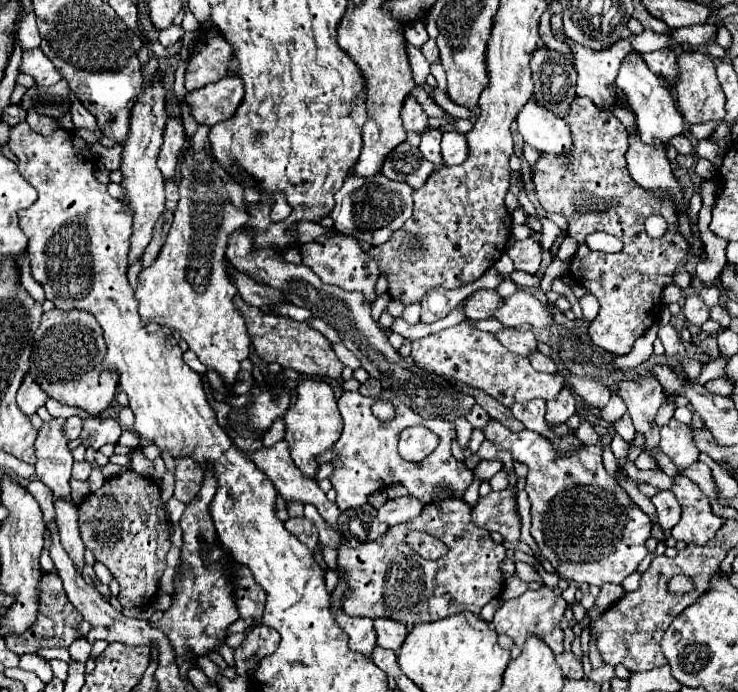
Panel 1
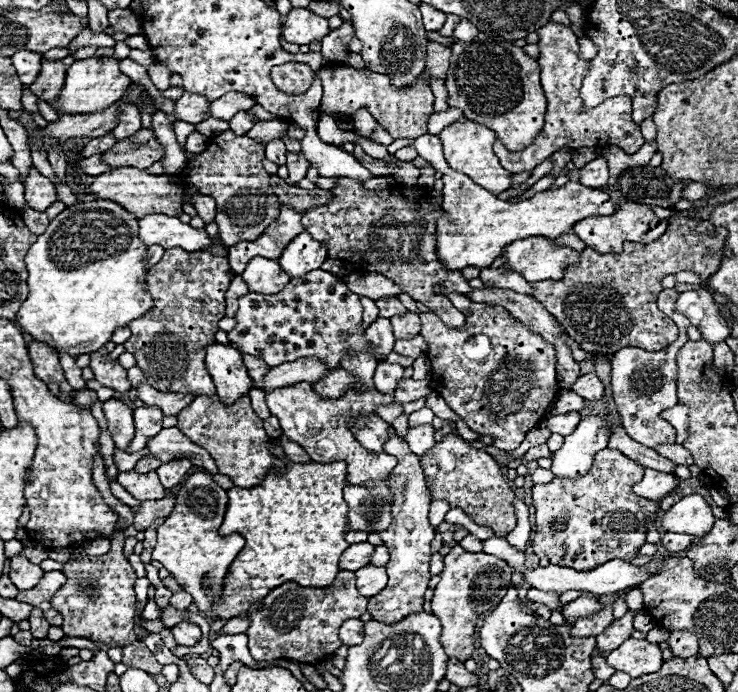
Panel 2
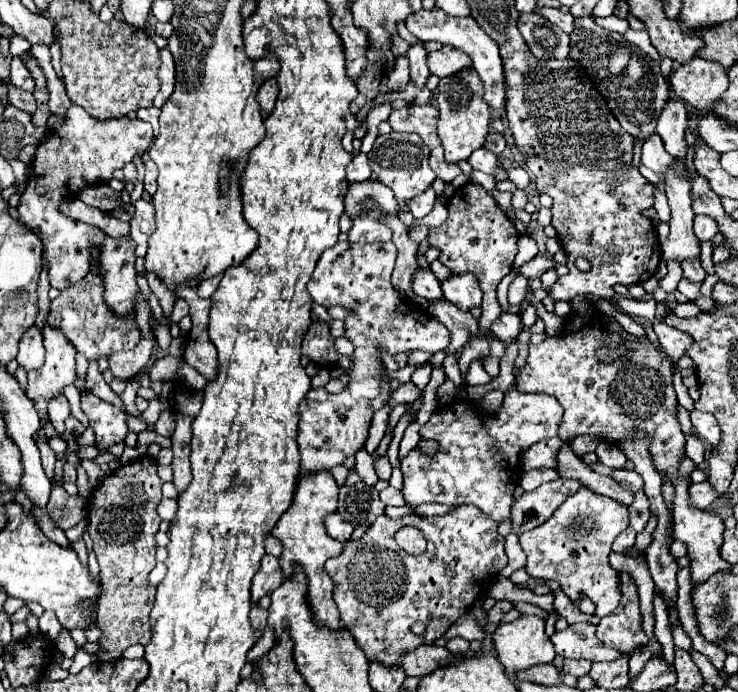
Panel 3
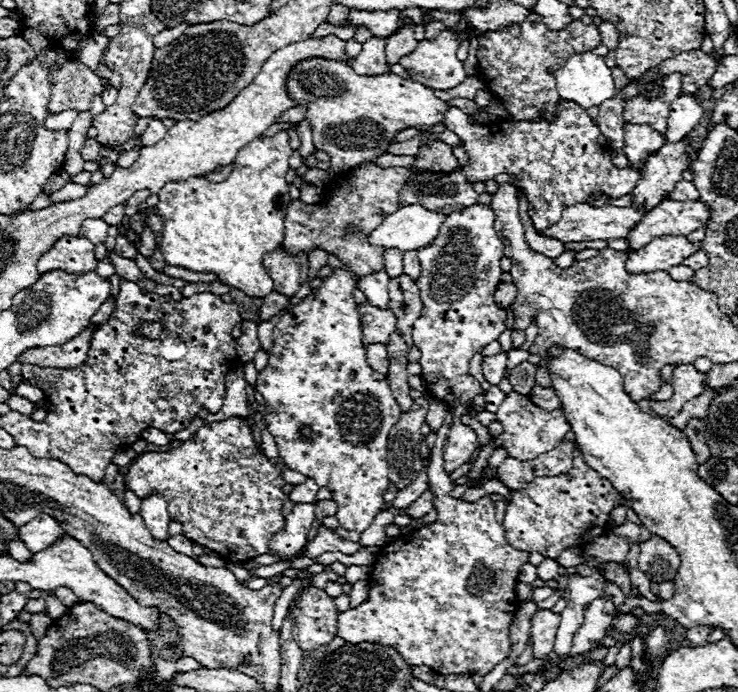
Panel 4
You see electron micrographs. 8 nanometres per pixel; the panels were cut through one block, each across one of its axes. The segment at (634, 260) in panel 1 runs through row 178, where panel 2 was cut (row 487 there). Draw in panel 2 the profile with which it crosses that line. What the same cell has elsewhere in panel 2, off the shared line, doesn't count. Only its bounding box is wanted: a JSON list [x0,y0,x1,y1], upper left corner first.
[532,448,660,568]

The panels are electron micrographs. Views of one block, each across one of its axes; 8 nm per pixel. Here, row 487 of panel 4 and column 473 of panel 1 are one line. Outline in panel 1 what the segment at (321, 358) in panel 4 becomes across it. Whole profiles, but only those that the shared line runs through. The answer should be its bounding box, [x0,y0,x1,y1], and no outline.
[412,320,564,408]

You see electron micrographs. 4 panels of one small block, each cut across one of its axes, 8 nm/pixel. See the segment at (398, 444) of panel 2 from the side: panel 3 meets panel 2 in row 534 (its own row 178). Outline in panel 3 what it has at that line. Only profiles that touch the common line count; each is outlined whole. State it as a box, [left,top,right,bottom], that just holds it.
[368,132,436,204]

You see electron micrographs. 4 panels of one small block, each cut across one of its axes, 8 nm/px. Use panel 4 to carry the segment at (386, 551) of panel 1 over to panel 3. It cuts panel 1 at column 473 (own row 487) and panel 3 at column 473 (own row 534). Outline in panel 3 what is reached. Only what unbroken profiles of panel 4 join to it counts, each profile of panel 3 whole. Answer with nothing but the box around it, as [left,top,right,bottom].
[326,504,508,666]

